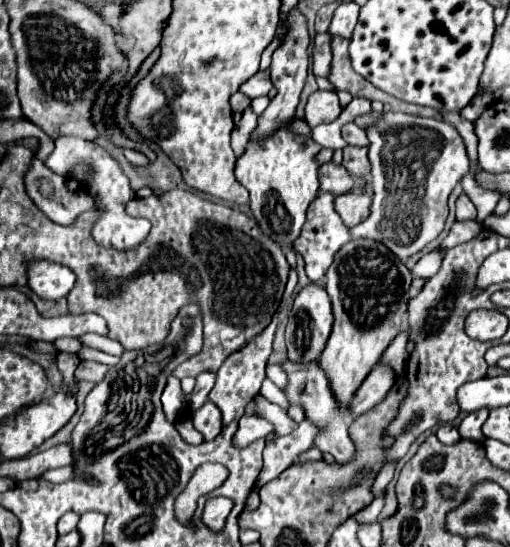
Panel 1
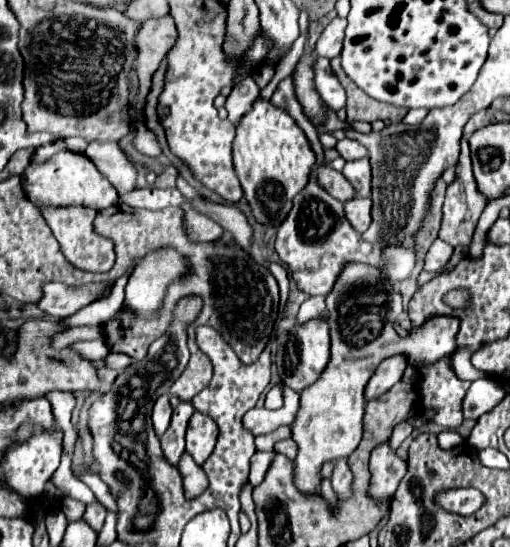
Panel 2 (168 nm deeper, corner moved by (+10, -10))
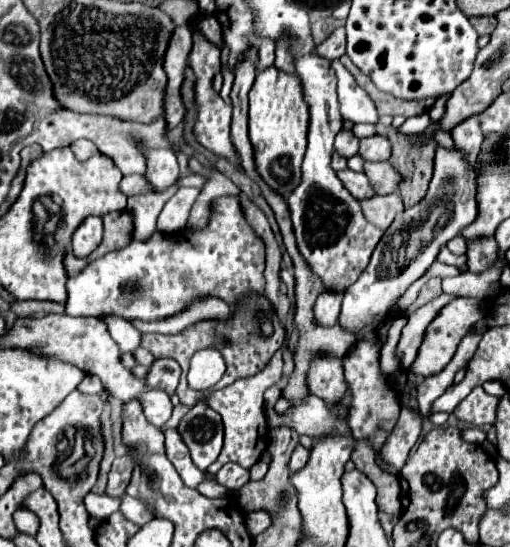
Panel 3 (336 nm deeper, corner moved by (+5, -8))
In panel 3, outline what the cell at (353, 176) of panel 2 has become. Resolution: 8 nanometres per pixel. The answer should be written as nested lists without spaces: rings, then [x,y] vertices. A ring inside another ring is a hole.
[[[365,162],[365,172],[377,194],[391,194],[403,182],[403,176],[389,162]]]

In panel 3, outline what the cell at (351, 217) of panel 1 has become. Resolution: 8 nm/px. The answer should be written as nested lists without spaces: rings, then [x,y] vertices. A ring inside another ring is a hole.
[[[393,192],[387,196],[373,196],[369,200],[363,200],[361,206],[363,206],[365,218],[383,230],[387,230],[395,220],[395,216],[403,212],[403,202],[399,192]]]

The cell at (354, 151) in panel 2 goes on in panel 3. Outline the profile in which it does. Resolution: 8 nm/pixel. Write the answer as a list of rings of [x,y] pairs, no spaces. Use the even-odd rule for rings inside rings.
[[[385,136],[363,138],[363,140],[361,140],[359,154],[361,154],[365,160],[371,160],[371,162],[389,160],[389,156],[391,156],[391,142],[389,142],[389,138],[385,138]]]

